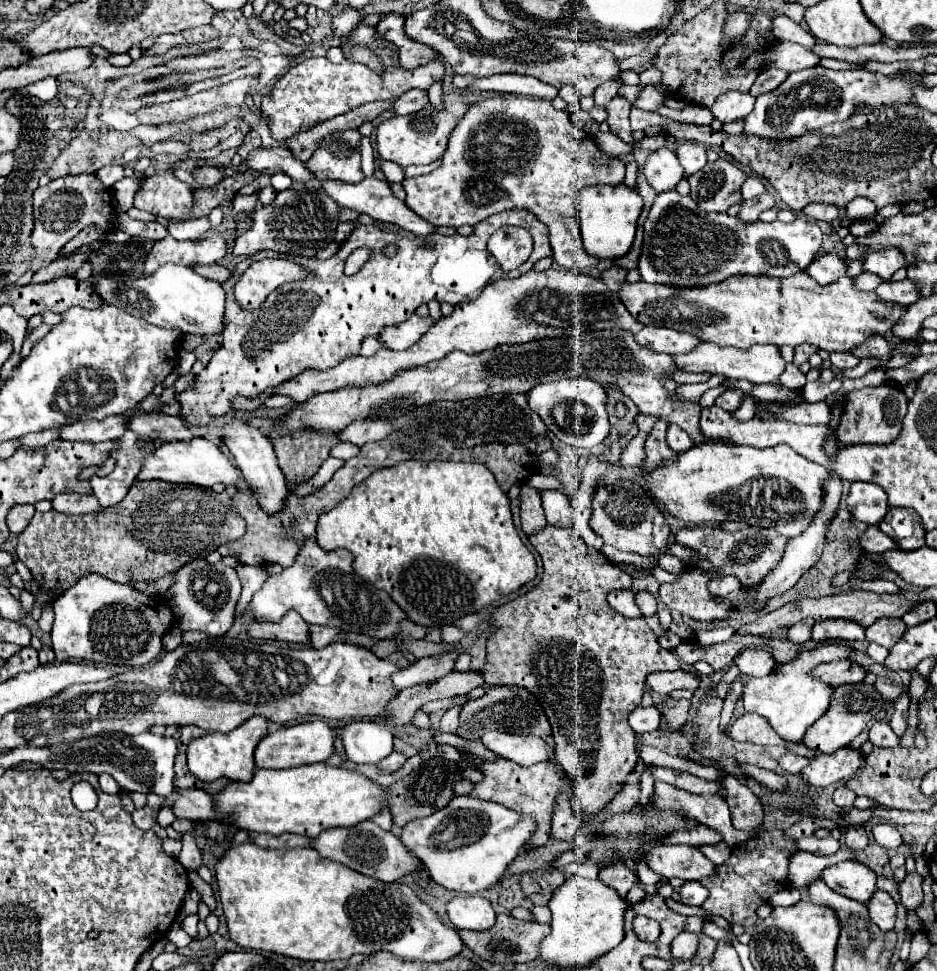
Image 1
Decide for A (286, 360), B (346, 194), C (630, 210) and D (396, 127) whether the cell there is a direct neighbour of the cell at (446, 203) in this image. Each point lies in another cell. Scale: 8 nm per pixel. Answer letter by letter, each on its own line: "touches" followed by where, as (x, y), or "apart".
A: touches (533, 214)
B: touches (419, 214)
C: touches (578, 215)
D: touches (453, 129)

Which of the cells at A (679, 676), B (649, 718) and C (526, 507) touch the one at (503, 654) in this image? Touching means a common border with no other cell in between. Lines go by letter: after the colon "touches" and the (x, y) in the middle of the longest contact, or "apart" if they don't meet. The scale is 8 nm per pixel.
A: touches (660, 670)
B: touches (628, 718)
C: touches (537, 531)

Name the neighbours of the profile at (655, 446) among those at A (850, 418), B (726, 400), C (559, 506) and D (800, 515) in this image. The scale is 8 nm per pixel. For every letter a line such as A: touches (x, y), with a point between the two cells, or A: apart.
A: apart
B: apart
C: apart
D: touches (662, 462)

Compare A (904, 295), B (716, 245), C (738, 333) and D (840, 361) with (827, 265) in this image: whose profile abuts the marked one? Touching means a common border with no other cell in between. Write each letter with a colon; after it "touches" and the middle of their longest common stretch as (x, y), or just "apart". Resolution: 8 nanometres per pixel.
A: apart
B: touches (812, 262)
C: touches (824, 284)
D: apart

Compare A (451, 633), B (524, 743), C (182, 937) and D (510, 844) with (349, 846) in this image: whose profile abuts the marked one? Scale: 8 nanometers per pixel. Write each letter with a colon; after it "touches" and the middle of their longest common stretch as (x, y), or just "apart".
A: apart
B: apart
C: apart
D: touches (409, 849)

